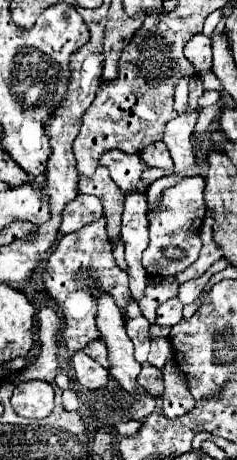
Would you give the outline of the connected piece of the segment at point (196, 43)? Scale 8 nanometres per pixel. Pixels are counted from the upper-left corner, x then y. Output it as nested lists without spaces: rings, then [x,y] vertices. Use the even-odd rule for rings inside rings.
[[[197,33],[187,45],[185,45],[185,55],[189,55],[189,61],[195,63],[195,69],[209,71],[211,69],[211,39],[205,37],[203,33]]]

